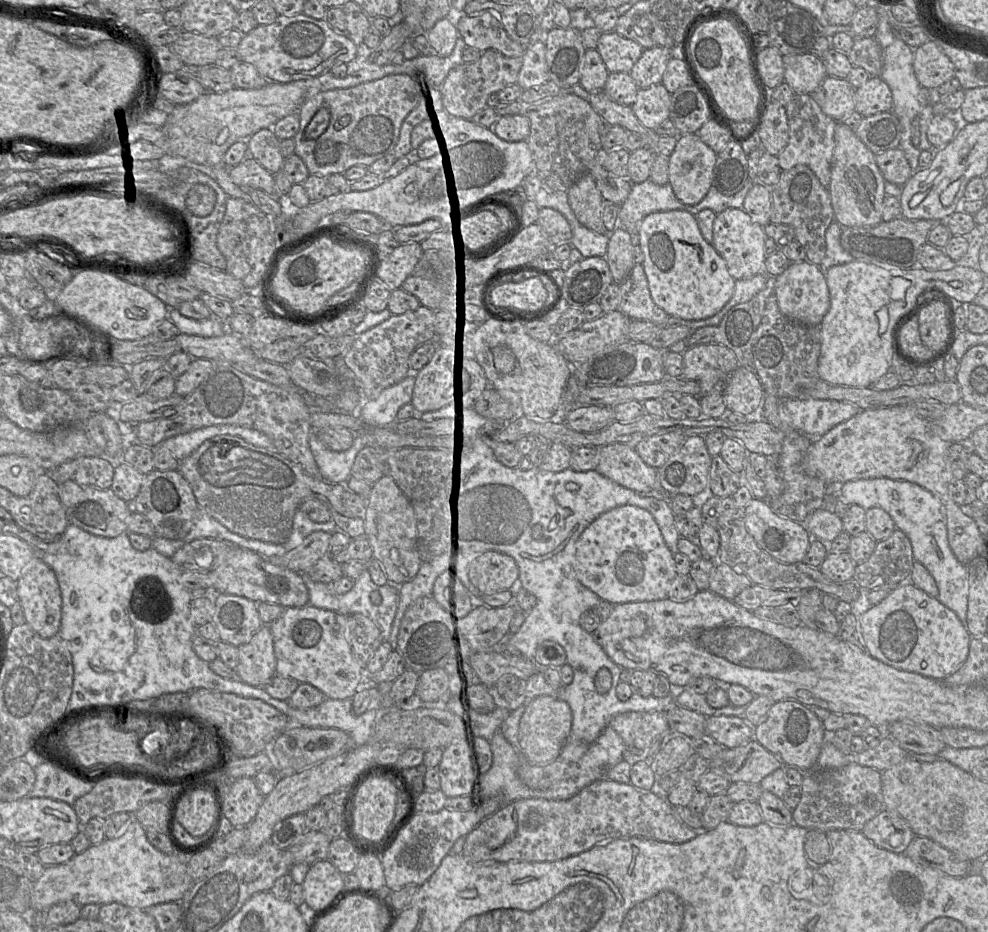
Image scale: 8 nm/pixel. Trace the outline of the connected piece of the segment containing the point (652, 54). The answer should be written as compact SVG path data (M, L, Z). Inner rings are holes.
M662 46L644 49L630 71L637 87L645 89L651 85L662 83L668 62L675 54L677 54L677 49Z

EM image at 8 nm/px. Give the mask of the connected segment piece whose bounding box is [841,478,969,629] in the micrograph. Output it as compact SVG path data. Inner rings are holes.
M889 478L859 479L841 485L841 502L859 505L864 510L881 508L888 513L896 529L909 539L915 562L922 564L938 587L938 600L952 610L967 629L968 571L953 554L947 536L945 509L929 491L906 480Z

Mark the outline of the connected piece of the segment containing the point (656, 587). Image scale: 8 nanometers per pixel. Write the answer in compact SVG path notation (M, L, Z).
M633 505L615 507L597 517L575 545L573 570L580 583L613 605L667 598L677 575L673 553L645 509Z

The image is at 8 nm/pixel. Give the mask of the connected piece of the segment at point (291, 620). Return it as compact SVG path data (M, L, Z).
M306 605L286 608L269 627L273 635L277 675L312 685L323 693L325 699L333 700L351 699L365 684L365 671L353 662L346 641L346 616Z

